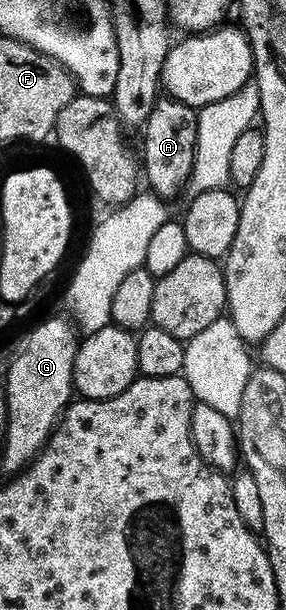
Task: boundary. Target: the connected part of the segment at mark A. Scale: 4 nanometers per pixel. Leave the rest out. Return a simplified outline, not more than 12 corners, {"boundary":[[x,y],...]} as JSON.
{"boundary":[[159,95],[141,129],[149,191],[190,183],[198,114]]}

